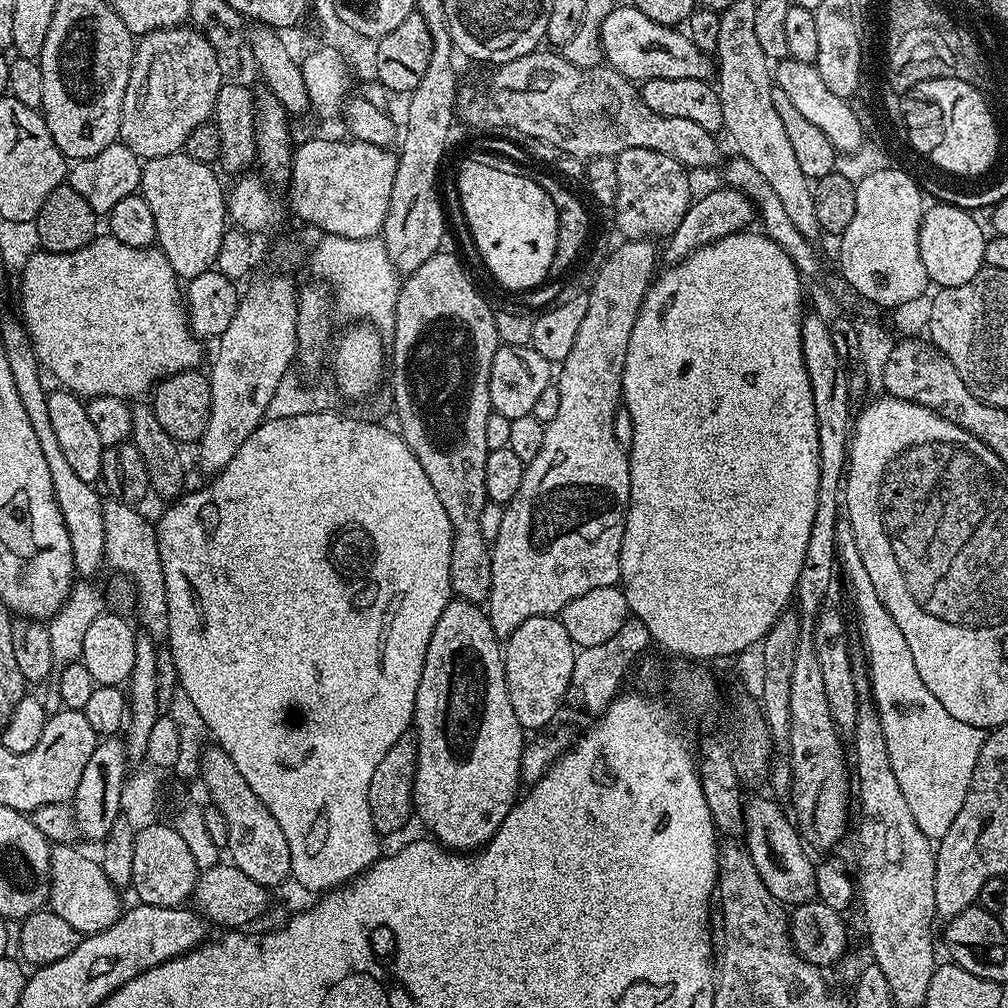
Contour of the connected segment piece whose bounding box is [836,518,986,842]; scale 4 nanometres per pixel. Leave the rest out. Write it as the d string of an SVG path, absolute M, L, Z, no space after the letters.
M847 519L836 521L836 542L838 560L852 587L852 600L856 603L856 616L860 619L860 632L868 651L866 664L870 669L872 696L885 731L890 766L918 829L932 842L939 842L950 826L954 826L954 820L966 802L986 737L985 729L958 722L958 718L954 718L954 714L950 714L950 710L926 690L926 682L922 682L918 666L914 666L914 654L910 654L910 646L906 646L898 622L890 618L878 594L874 594L874 585L870 582L870 574L866 574L866 566L862 566Z

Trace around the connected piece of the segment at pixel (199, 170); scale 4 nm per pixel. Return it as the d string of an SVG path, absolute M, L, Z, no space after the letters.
M183 150L143 161L140 170L138 192L154 213L156 244L184 282L198 278L198 274L203 272L213 271L226 231L226 188L220 185L219 178L212 171L209 165L194 162L194 158L187 156Z

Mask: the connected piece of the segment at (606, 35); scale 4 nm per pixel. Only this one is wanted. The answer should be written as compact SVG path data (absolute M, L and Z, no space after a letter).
M631 6L613 7L608 17L601 21L600 51L607 67L633 82L654 78L708 80L714 72L713 57L694 46L691 36L675 27L654 22L646 18L642 10Z

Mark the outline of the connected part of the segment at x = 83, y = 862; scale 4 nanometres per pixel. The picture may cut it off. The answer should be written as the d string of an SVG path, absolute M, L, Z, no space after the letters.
M58 844L53 847L48 904L51 911L56 912L58 918L66 918L66 922L70 922L70 926L74 926L76 932L81 934L104 932L110 926L114 926L114 922L122 915L120 896L121 893L112 885L110 878L106 878L104 865L99 859L91 860L90 857L83 856L72 844Z

